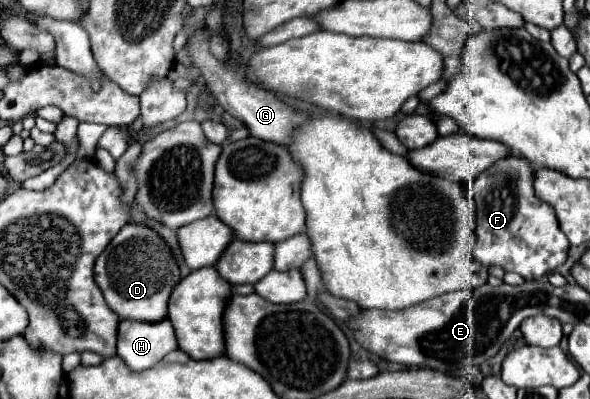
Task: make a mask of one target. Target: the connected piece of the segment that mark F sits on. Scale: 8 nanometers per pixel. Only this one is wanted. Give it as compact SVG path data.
M509 157L505 161L495 163L491 169L483 171L477 177L477 261L485 267L499 265L505 271L515 271L525 279L541 279L545 273L555 271L567 259L567 237L561 233L557 225L557 217L551 205L545 205L535 197L533 191L533 169L521 157Z

